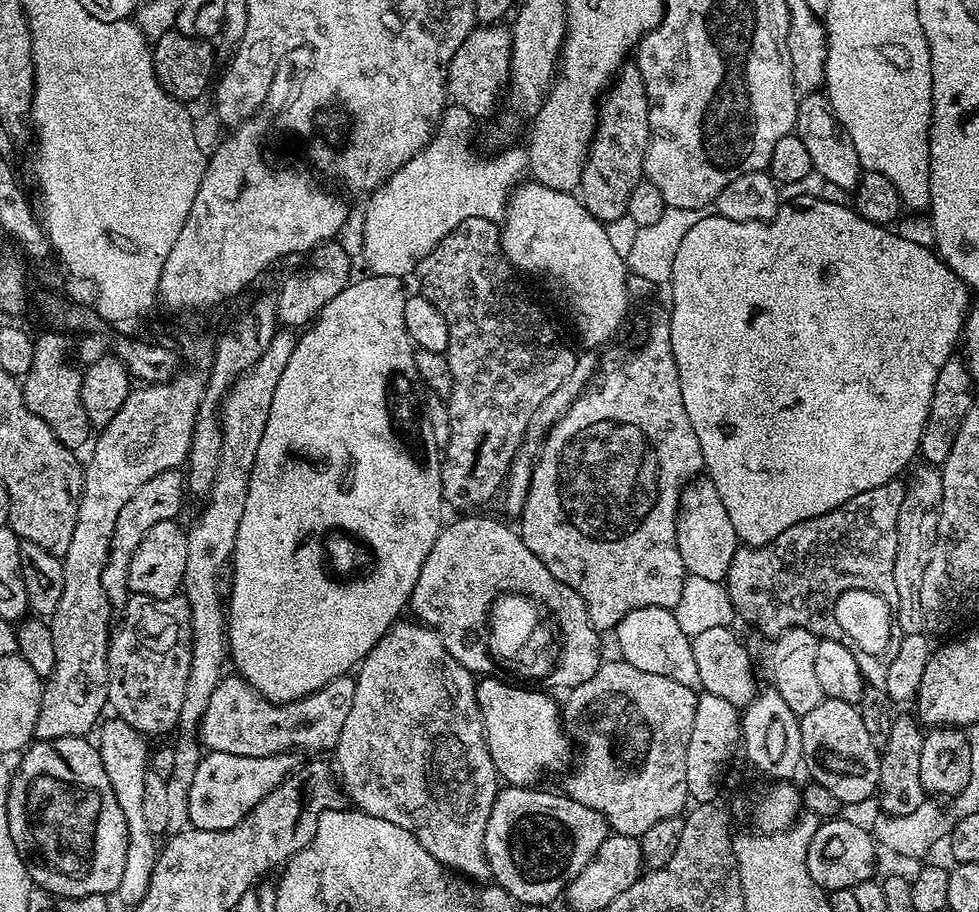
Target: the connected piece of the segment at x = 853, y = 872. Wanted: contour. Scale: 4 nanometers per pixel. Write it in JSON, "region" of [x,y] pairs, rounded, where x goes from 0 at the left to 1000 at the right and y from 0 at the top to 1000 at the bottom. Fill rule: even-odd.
{"region":[[[868,897],[862,898],[841,900],[828,920],[827,932],[824,933],[824,953],[827,961],[845,978],[852,975],[870,975],[894,959],[893,941],[896,931],[892,916],[879,902]]]}

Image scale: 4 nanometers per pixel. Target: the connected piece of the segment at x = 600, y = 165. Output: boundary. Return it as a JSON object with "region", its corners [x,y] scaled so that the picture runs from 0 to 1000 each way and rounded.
{"region":[[[641,68],[629,80],[619,104],[612,111],[609,143],[592,192],[592,220],[614,246],[640,237],[644,213],[659,196],[658,174],[662,172],[665,151],[658,87],[649,69]]]}

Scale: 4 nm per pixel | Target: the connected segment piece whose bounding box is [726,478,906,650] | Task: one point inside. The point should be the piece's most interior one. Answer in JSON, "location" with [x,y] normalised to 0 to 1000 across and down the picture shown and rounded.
{"location":[805,639]}

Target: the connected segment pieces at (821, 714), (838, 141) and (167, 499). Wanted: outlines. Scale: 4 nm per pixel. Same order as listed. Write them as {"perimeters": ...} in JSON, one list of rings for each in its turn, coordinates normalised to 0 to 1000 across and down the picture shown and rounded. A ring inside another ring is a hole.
{"perimeters":[[[[843,766],[827,783],[817,786],[819,800],[820,841],[830,856],[852,871],[859,883],[880,879],[880,875],[895,873],[899,863],[900,821],[889,809],[875,773],[859,768]]],[[[838,101],[822,102],[814,111],[811,145],[822,157],[829,178],[829,185],[836,193],[838,191],[846,201],[860,208],[868,211],[873,207],[880,192],[876,167],[866,145],[851,126],[845,104]]],[[[184,513],[165,515],[165,520],[157,520],[153,529],[141,533],[133,550],[125,555],[121,564],[121,572],[116,575],[116,586],[112,592],[110,615],[104,625],[104,647],[110,654],[115,668],[126,668],[133,652],[131,648],[131,626],[133,625],[133,612],[137,612],[137,603],[145,595],[145,590],[153,586],[153,581],[160,572],[180,570],[183,561],[188,557],[188,544],[190,545],[190,522]]]]}

